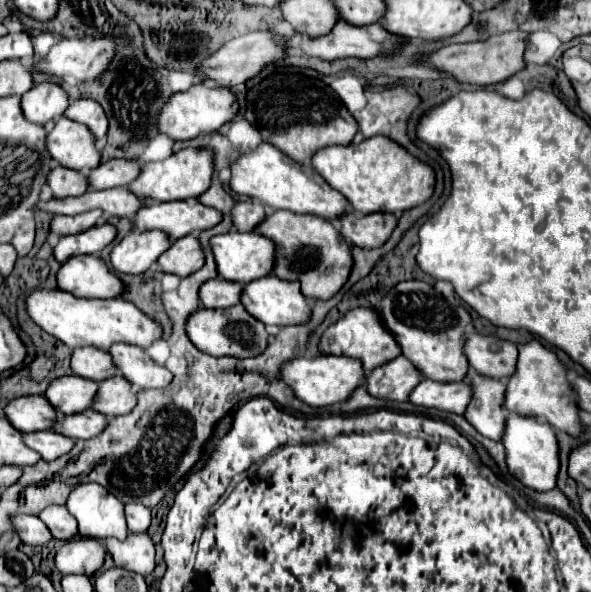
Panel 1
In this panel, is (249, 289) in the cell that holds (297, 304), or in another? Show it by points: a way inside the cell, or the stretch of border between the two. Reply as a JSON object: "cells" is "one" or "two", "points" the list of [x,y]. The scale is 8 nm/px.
{"cells":"one","points":[[282,290]]}

